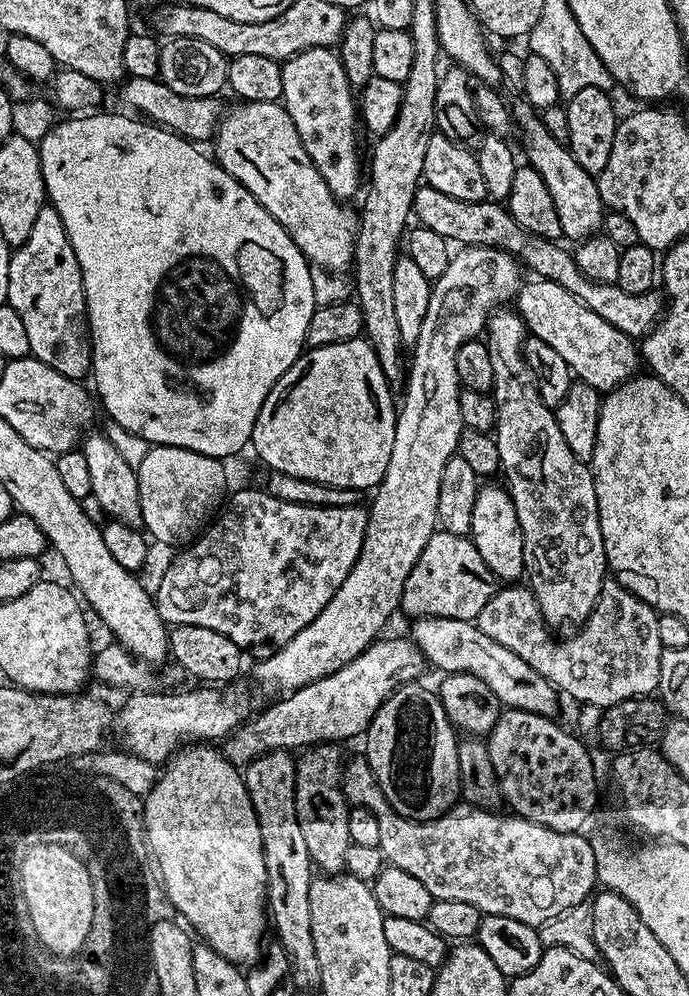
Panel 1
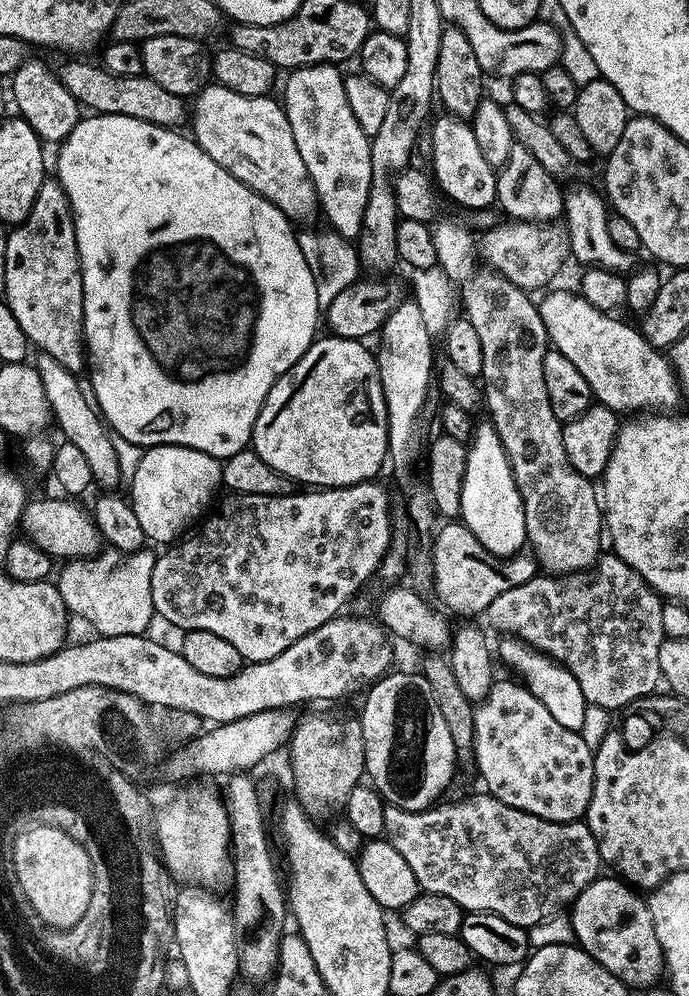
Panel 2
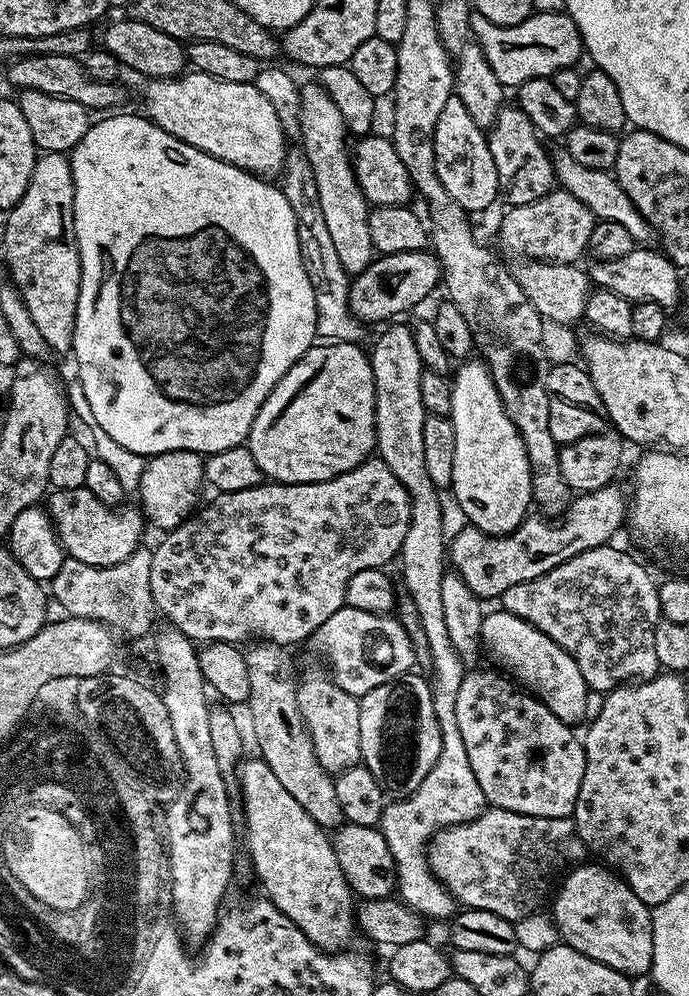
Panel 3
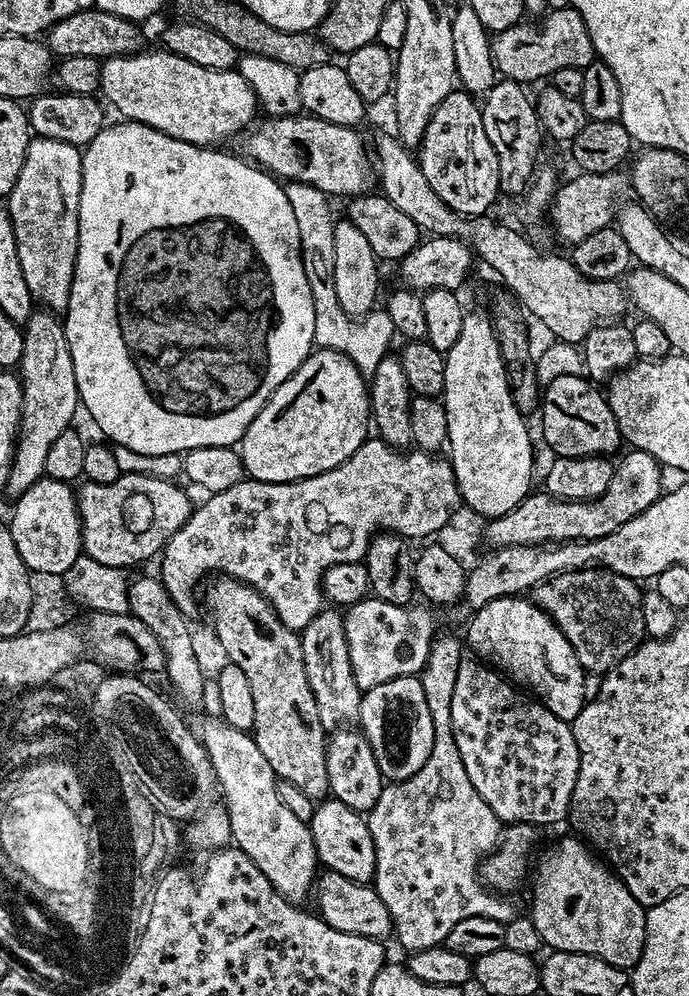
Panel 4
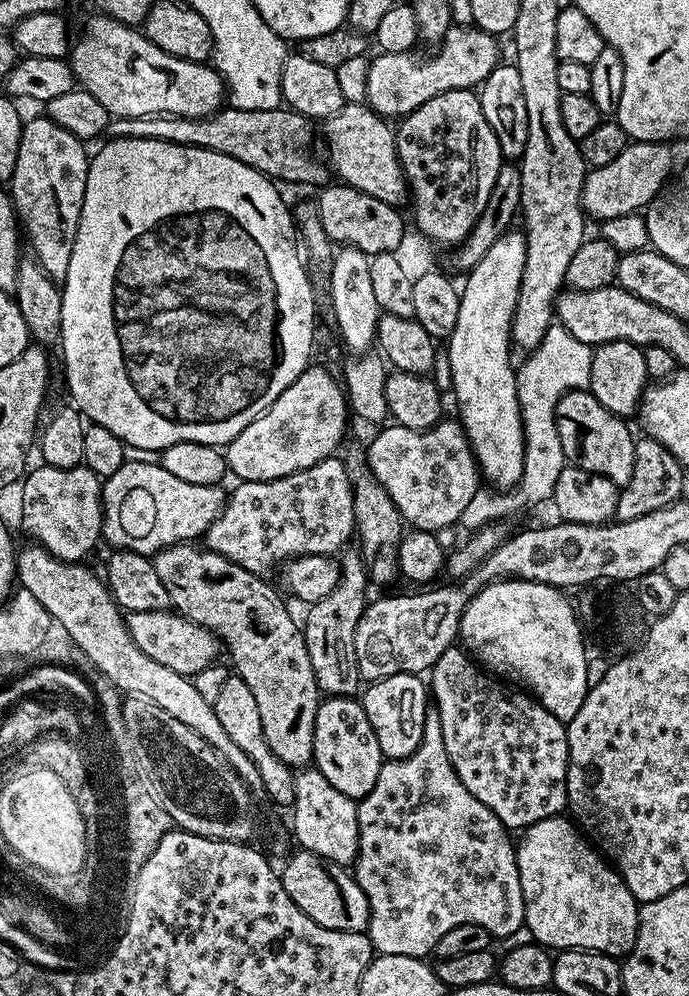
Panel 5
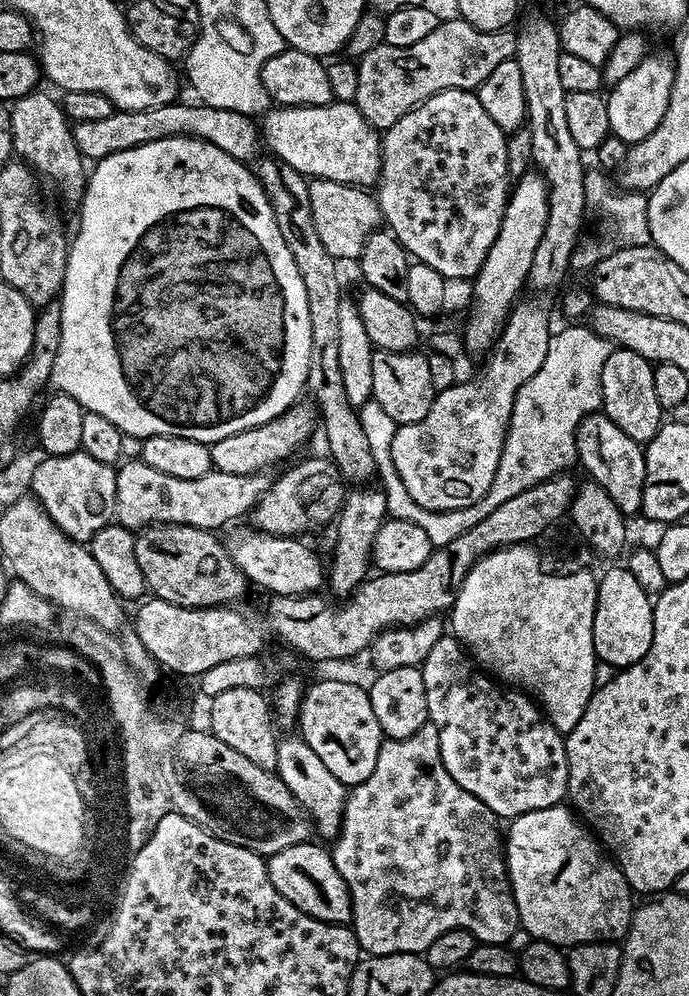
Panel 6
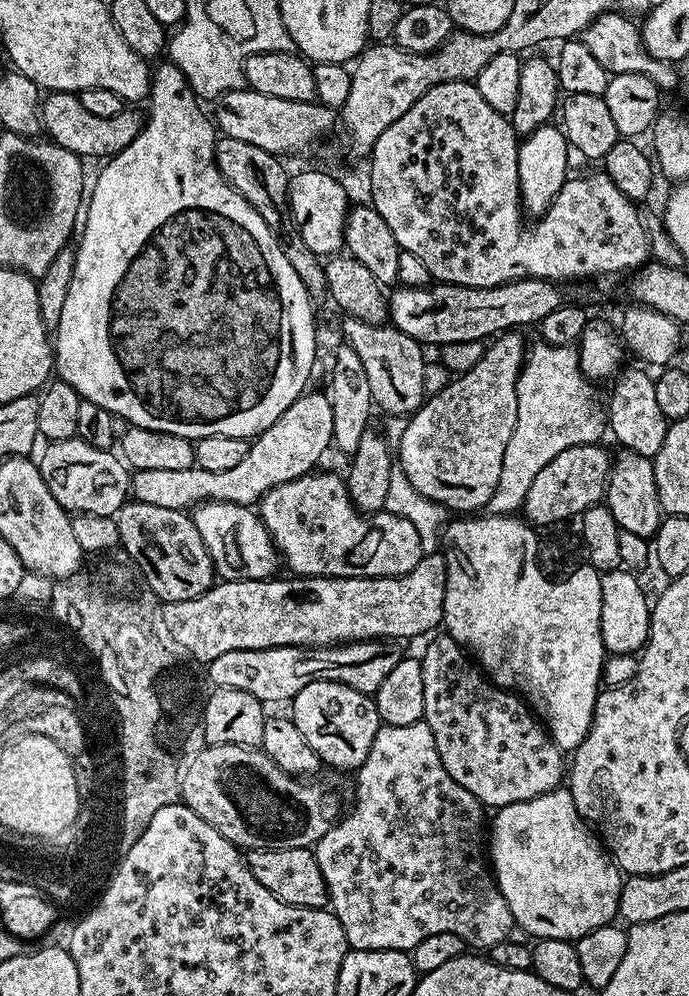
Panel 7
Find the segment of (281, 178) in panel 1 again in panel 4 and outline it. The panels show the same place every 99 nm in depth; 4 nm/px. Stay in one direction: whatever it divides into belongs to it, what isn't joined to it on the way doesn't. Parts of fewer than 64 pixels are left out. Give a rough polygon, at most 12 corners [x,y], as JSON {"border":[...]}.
{"border":[[167,50],[109,56],[99,95],[182,142],[257,119],[239,70]]}

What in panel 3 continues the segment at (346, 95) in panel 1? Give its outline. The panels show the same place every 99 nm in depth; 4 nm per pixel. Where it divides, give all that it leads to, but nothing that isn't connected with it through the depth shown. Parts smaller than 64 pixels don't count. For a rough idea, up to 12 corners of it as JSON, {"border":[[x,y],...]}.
{"border":[[300,88],[299,147],[349,277],[374,258],[370,205],[334,98]]}

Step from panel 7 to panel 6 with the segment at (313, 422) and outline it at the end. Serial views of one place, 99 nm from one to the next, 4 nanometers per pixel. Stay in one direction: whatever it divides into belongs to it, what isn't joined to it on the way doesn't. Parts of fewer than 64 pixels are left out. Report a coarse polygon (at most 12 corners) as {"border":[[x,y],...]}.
{"border":[[141,459],[116,473],[115,523],[220,530],[247,517],[264,474],[170,478]]}

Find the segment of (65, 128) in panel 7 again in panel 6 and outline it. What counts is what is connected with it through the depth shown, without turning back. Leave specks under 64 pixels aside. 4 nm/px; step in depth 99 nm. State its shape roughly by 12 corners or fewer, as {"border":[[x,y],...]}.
{"border":[[199,102],[114,110],[75,122],[88,162],[146,142],[193,136],[251,161],[253,117]]}

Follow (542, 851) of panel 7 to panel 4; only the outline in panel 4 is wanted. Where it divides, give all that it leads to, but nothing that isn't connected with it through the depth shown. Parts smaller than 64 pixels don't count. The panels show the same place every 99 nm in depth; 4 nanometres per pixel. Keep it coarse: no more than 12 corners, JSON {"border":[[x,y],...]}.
{"border":[[575,835],[535,865],[541,945],[631,970],[646,909]]}

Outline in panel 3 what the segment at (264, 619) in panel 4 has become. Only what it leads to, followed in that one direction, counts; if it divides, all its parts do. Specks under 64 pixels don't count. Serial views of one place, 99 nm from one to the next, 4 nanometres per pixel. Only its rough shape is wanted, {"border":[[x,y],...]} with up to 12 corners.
{"border":[[287,647],[247,649],[259,759],[319,828],[345,823]]}

